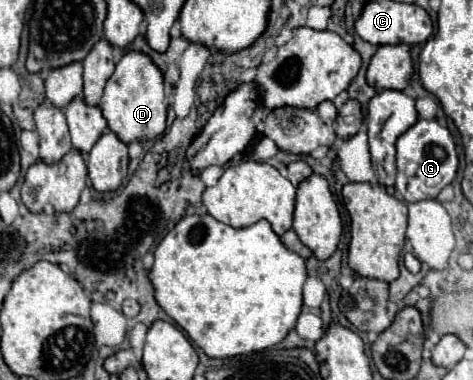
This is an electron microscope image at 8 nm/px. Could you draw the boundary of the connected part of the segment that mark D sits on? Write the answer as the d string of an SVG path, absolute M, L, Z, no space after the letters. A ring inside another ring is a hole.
M138 51L126 53L116 65L114 75L108 79L100 111L108 121L108 129L126 145L142 143L160 137L166 129L166 93L160 69L150 61L148 55Z

